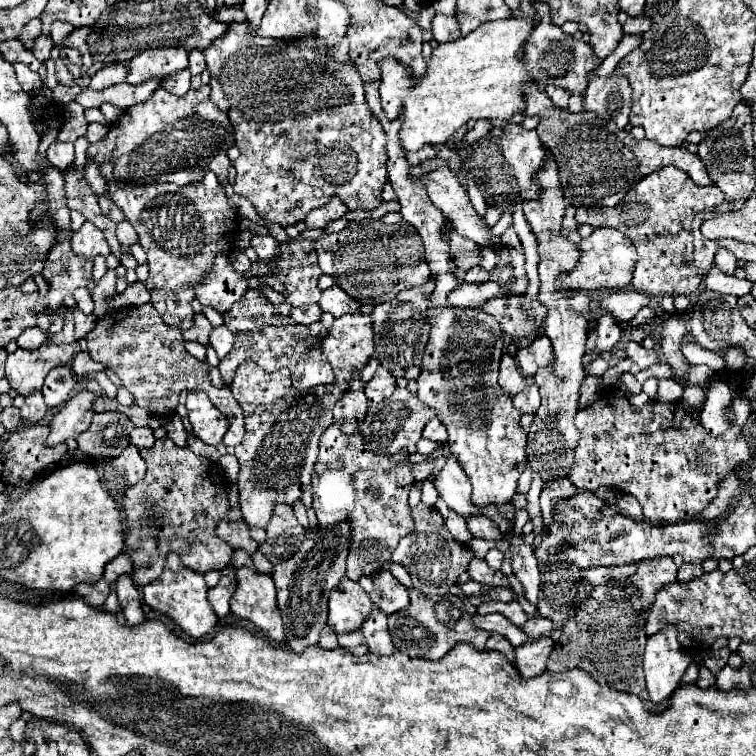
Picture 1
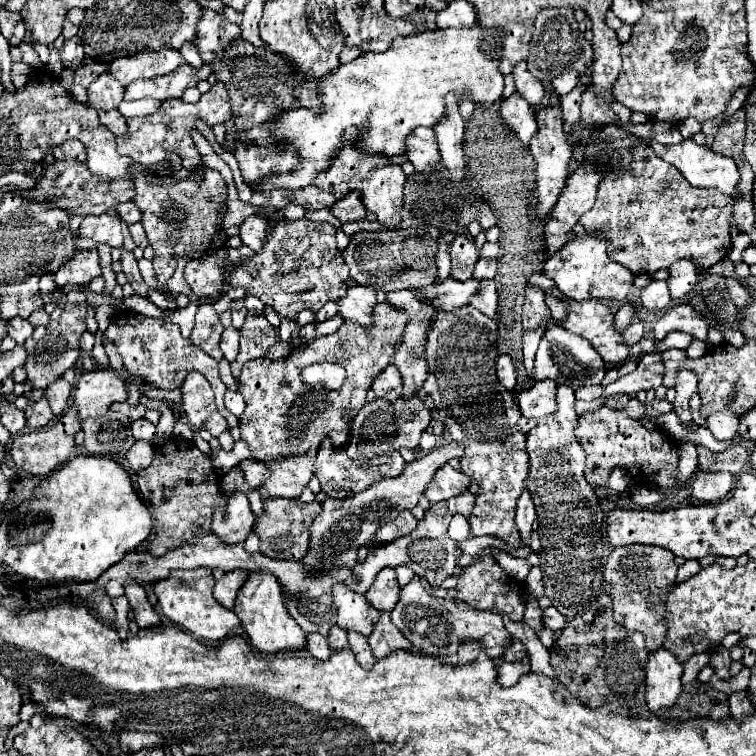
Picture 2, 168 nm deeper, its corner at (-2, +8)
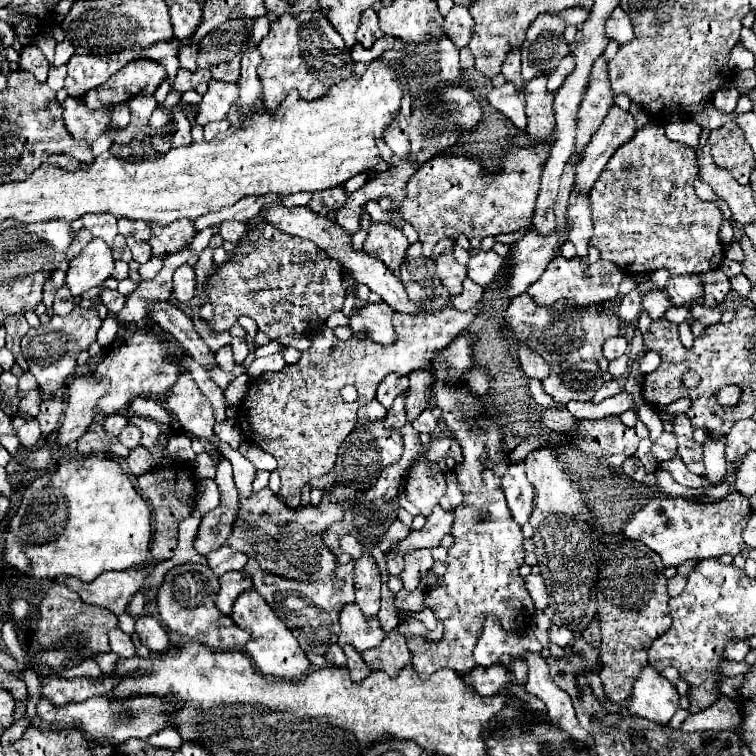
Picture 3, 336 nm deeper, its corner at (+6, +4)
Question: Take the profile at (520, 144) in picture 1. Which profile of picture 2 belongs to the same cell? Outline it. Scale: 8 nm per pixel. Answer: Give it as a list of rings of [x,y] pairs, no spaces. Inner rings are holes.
[[[517,92],[501,102],[501,116],[523,144],[529,144],[529,140],[537,134],[533,108]]]

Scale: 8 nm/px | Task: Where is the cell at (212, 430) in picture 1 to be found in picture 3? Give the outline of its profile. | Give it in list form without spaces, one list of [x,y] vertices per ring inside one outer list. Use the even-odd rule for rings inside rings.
[[[183,372],[177,378],[177,382],[171,386],[167,404],[169,404],[171,414],[175,416],[175,420],[181,424],[181,428],[187,434],[199,440],[207,440],[207,442],[213,440],[215,436],[213,408],[207,396],[203,396],[203,392],[197,388],[189,372]]]

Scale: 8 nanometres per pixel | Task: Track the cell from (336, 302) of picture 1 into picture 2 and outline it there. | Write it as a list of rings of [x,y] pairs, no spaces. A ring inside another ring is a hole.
[[[351,286],[345,300],[339,300],[339,316],[359,326],[373,326],[373,308],[377,306],[377,294],[367,286]]]

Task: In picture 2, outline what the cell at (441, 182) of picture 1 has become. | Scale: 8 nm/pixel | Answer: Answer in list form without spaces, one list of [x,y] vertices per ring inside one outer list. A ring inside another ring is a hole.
[[[415,128],[415,132],[411,132],[405,140],[405,154],[411,164],[425,176],[429,170],[437,170],[441,162],[437,140],[431,128]]]

